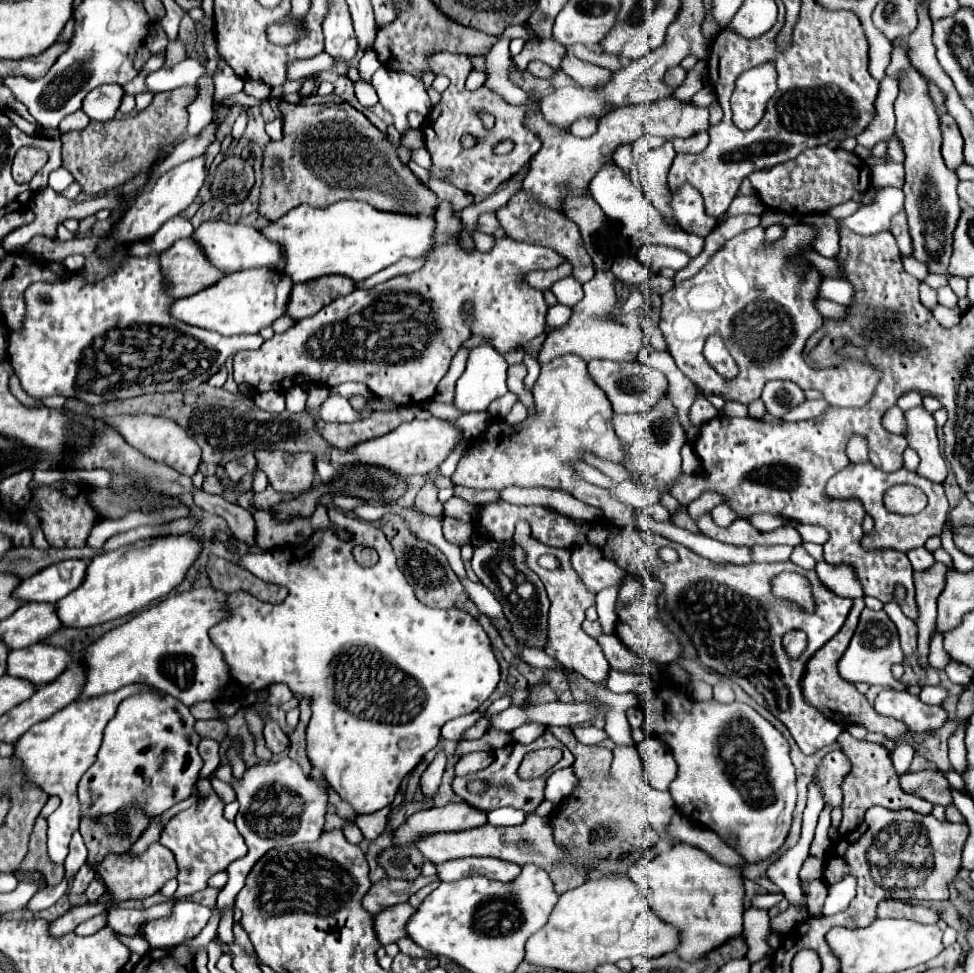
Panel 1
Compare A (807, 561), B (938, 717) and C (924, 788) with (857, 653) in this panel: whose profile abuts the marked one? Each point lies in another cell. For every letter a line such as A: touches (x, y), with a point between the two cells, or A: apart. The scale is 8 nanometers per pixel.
A: apart
B: touches (893, 687)
C: apart

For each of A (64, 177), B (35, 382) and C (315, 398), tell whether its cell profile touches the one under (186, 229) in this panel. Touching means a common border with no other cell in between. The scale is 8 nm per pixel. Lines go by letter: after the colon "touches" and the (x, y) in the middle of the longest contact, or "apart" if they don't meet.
A: apart
B: touches (144, 255)
C: apart

